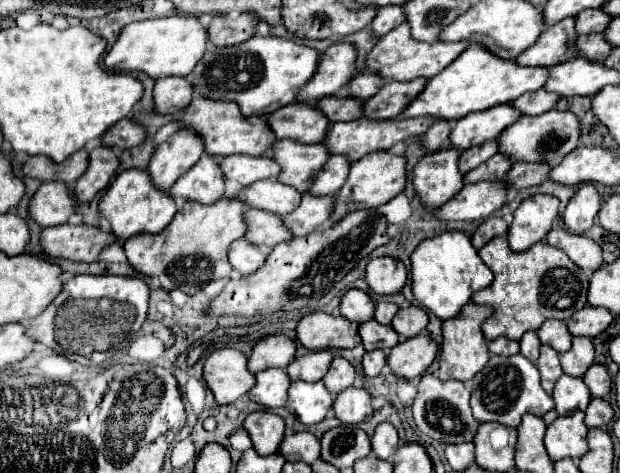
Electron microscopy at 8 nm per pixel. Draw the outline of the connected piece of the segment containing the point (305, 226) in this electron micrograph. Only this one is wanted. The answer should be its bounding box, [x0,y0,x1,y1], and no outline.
[283,193,335,237]

